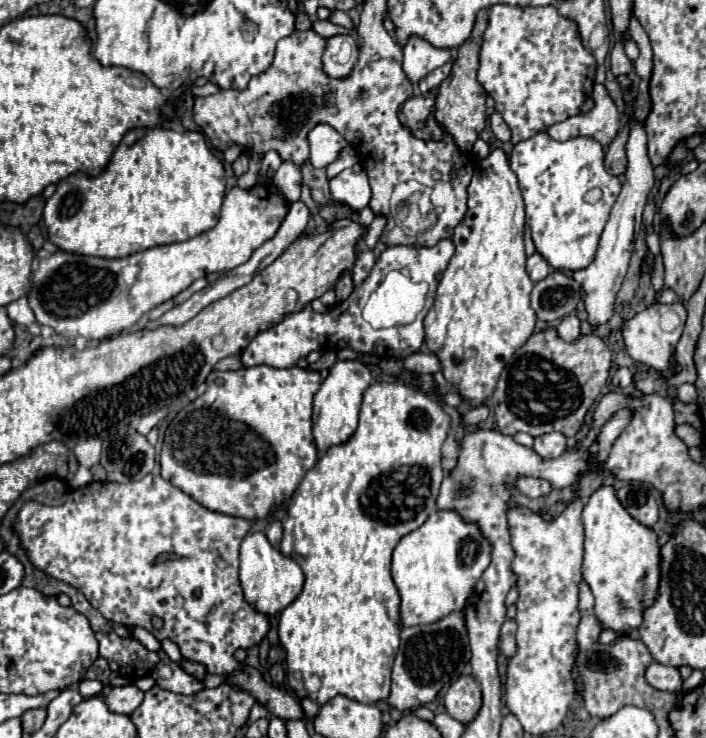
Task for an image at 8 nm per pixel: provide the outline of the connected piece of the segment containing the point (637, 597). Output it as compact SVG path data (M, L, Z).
M601 485L583 507L585 555L583 579L595 595L595 613L605 629L635 633L641 625L641 613L657 595L659 581L659 545L653 529L635 521L615 497L613 485Z

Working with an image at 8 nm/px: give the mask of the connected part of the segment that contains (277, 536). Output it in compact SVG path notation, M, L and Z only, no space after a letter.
M279 521L269 523L269 527L267 527L265 535L267 535L269 543L271 543L273 547L277 547L277 545L279 545L279 541L281 541L281 535L283 535L283 527L281 527L281 523L279 523Z

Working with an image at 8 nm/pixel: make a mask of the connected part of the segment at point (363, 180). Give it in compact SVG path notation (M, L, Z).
M353 165L351 169L341 171L329 181L331 187L331 199L347 203L351 209L361 211L369 205L371 199L371 187L367 173L361 165Z

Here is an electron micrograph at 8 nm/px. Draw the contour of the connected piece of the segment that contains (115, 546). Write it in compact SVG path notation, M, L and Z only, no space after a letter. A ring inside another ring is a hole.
M147 475L141 481L129 483L93 481L71 491L69 499L59 507L29 501L21 507L15 521L15 529L31 561L39 569L45 569L51 577L77 587L107 621L121 623L125 627L139 625L151 631L159 641L169 637L179 645L185 659L201 661L209 673L227 675L227 683L233 683L239 689L249 689L249 693L273 715L281 719L305 719L299 701L289 697L283 689L267 685L257 669L245 667L233 659L237 649L257 645L269 631L267 615L257 613L249 603L245 603L239 585L239 545L249 527L251 521L247 519L205 509L161 475ZM161 553L175 553L175 559L157 565L155 559ZM153 615L163 619L161 629L151 625Z

